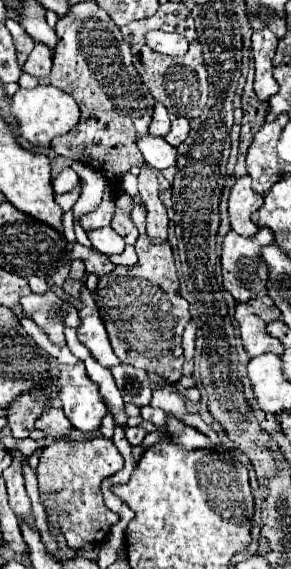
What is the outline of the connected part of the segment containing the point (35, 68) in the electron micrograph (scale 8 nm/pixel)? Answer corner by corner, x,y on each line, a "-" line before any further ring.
36,43
30,57
26,59
22,71
34,77
48,77
52,69
52,51
42,43

